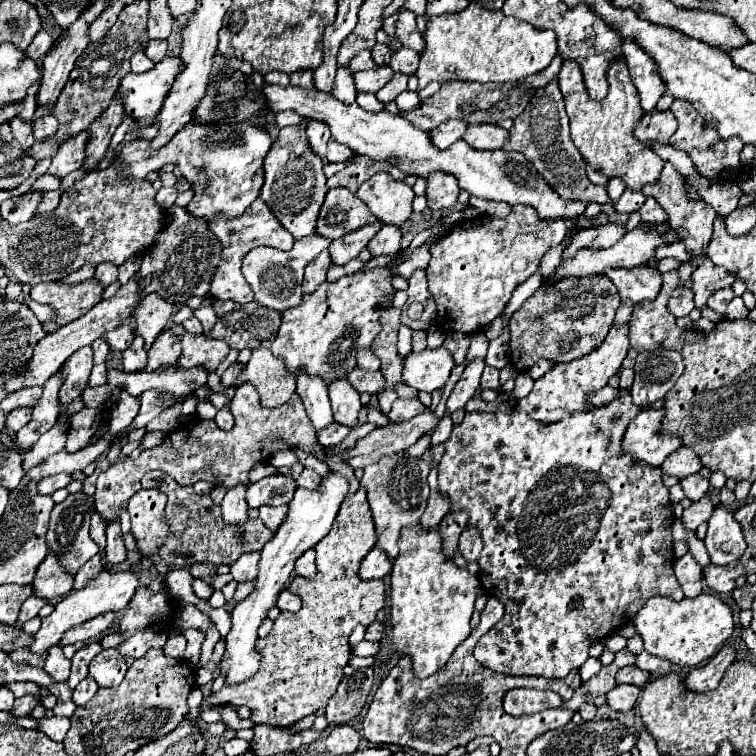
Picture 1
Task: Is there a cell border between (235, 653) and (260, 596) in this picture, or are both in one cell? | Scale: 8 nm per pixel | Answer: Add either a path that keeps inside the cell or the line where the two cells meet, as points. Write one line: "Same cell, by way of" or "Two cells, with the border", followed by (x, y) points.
Same cell, by way of (248, 625)

